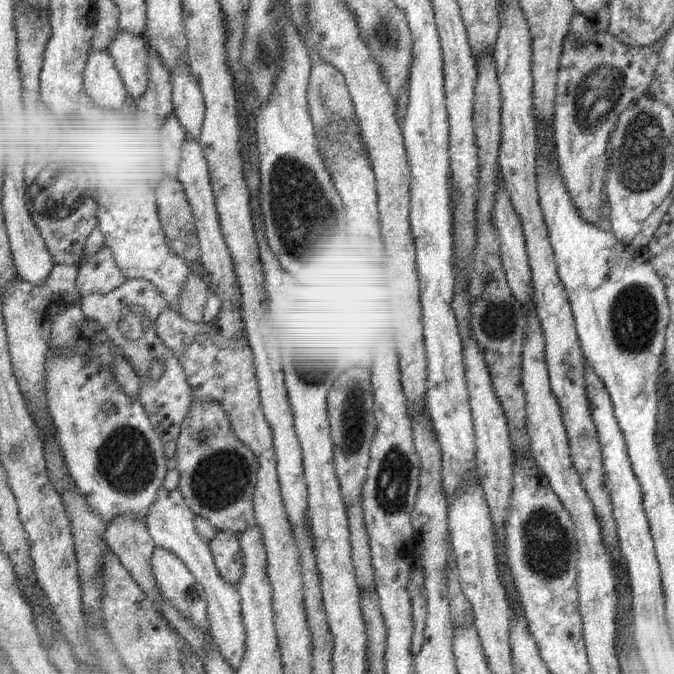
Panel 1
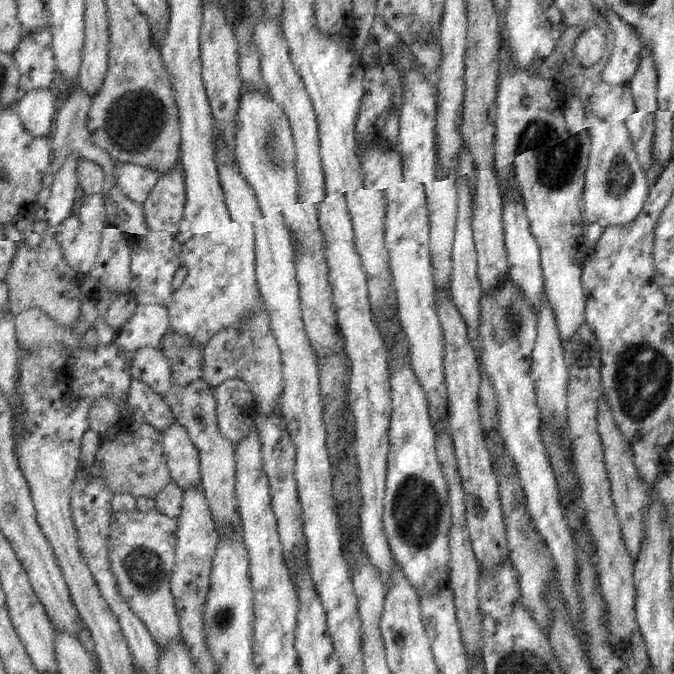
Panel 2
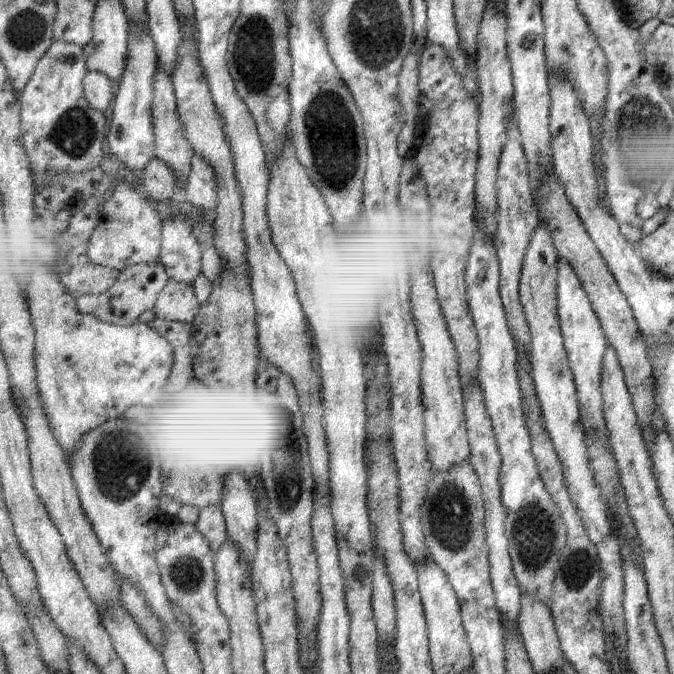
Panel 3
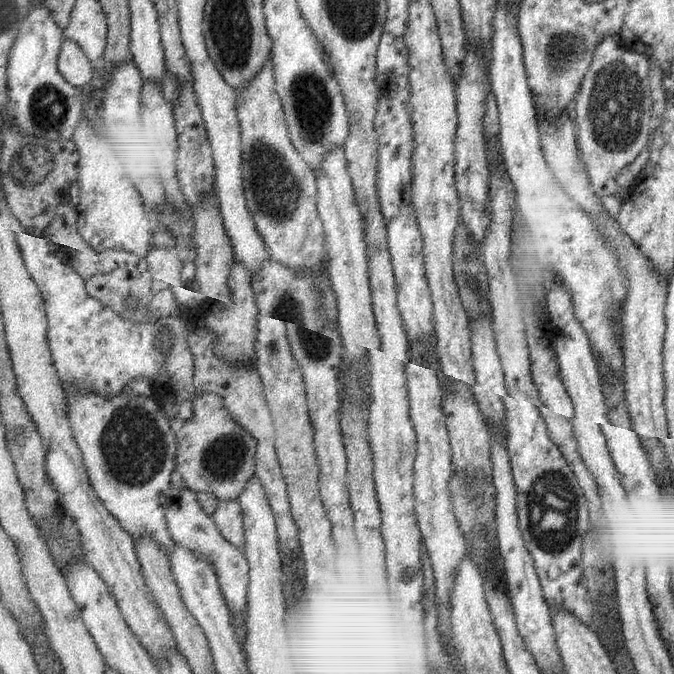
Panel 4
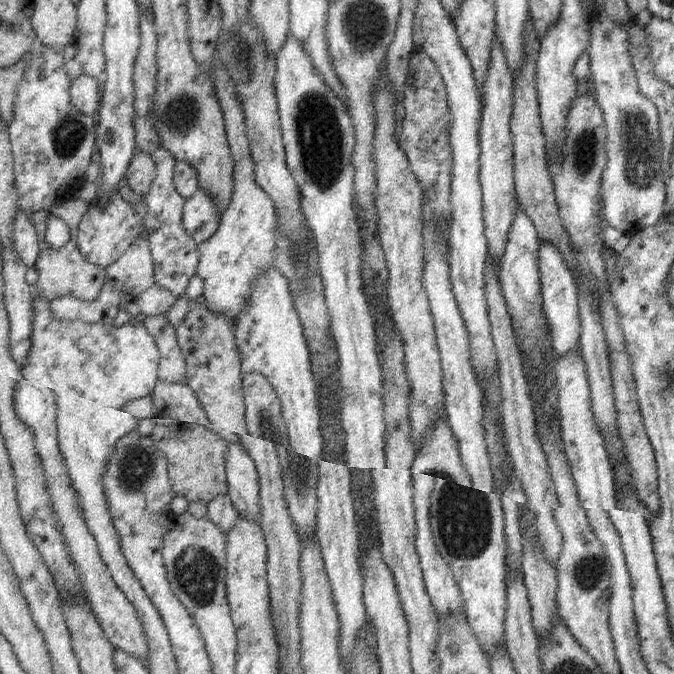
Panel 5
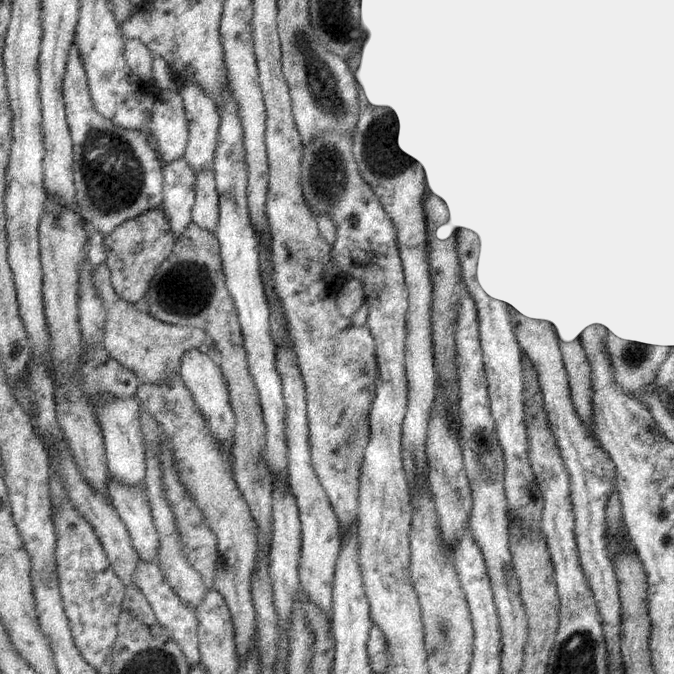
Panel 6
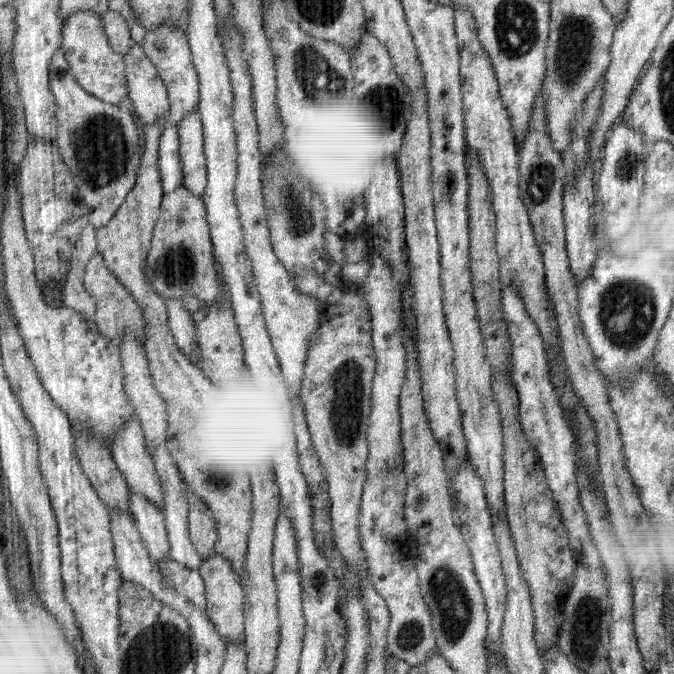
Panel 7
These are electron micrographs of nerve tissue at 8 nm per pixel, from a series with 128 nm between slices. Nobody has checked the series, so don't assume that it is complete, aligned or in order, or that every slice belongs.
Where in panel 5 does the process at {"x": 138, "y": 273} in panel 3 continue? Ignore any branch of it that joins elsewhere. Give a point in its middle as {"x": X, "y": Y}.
{"x": 133, "y": 275}

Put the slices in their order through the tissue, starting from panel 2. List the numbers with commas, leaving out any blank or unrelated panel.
2, 5, 3, 4, 1, 7, 6

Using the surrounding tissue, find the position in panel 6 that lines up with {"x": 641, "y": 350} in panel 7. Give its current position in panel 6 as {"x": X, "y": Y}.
{"x": 643, "y": 393}

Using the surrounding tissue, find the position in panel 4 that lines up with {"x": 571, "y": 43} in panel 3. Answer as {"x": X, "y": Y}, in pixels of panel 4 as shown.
{"x": 546, "y": 9}

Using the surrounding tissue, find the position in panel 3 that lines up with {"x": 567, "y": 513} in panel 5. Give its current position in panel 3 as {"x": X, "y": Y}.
{"x": 554, "y": 510}

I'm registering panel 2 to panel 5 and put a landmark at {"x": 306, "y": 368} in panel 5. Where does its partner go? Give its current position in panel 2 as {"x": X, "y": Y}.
{"x": 282, "y": 373}

